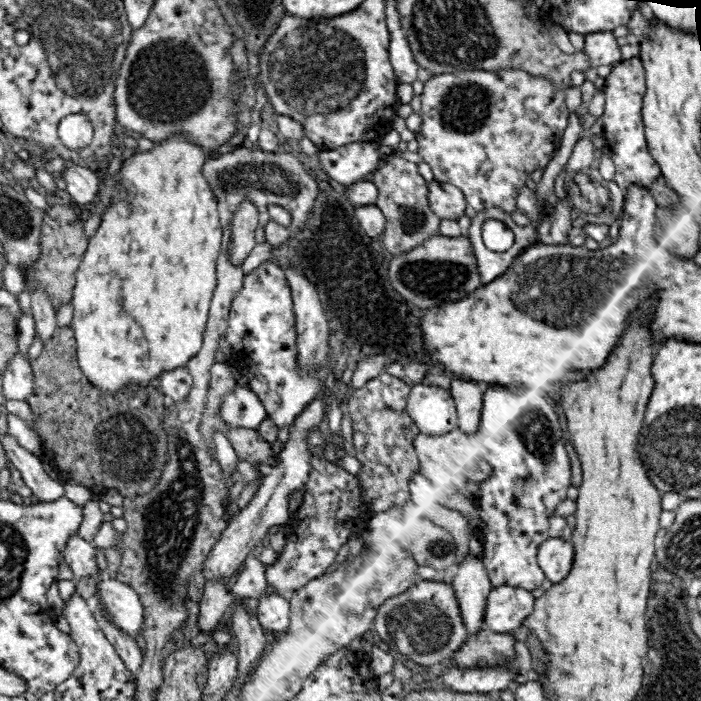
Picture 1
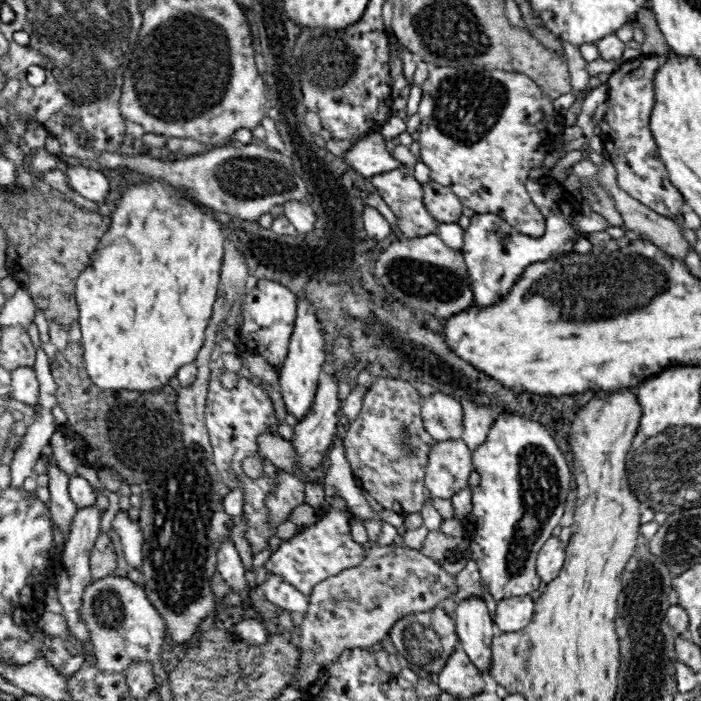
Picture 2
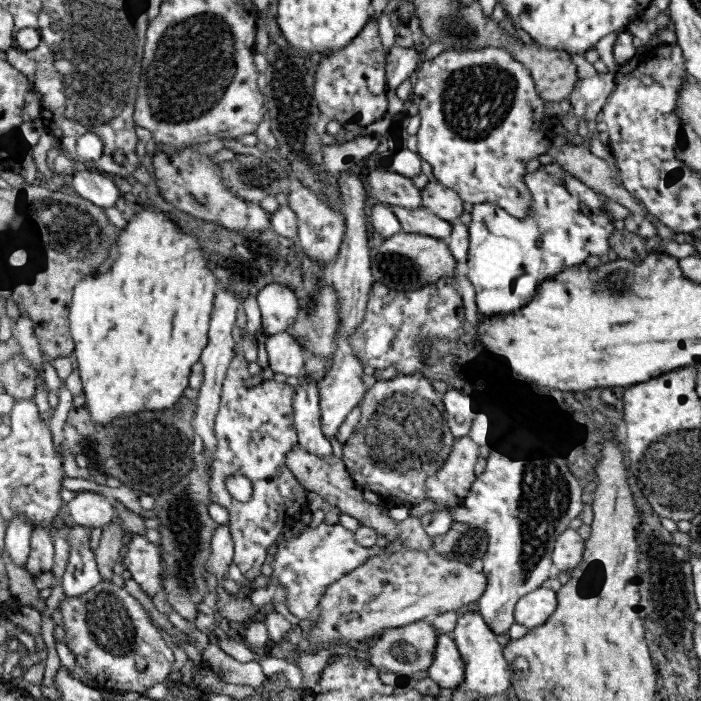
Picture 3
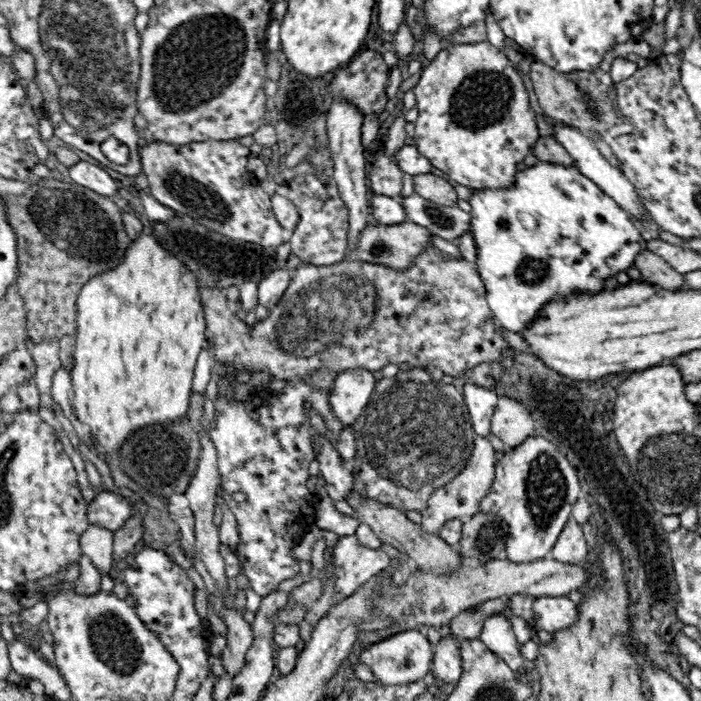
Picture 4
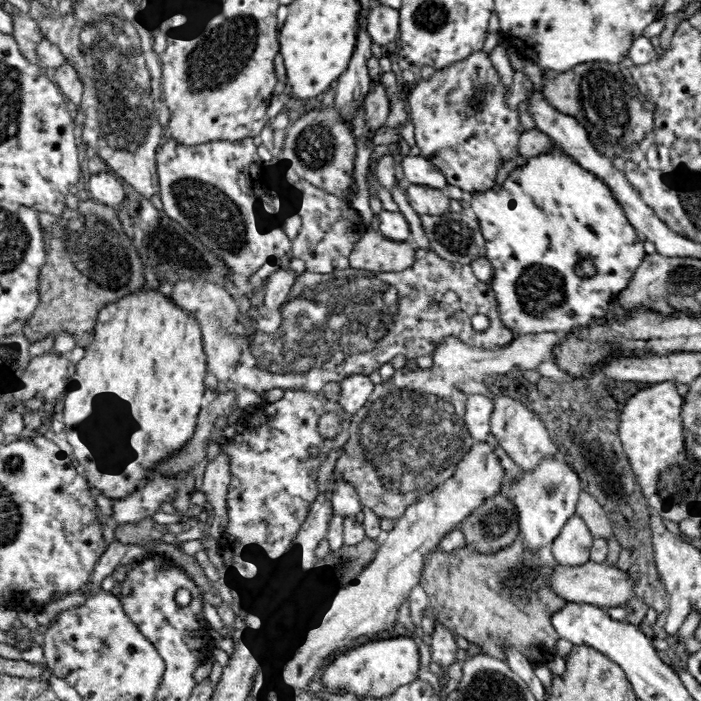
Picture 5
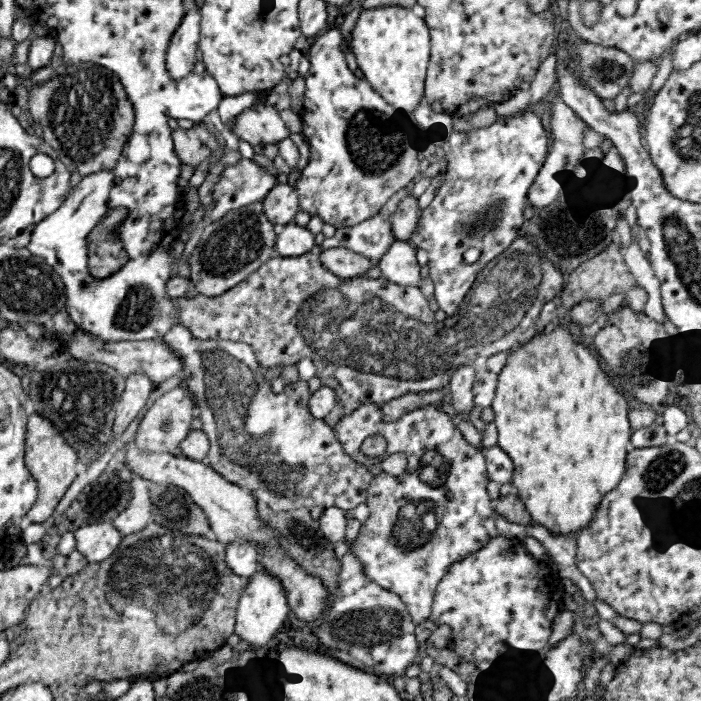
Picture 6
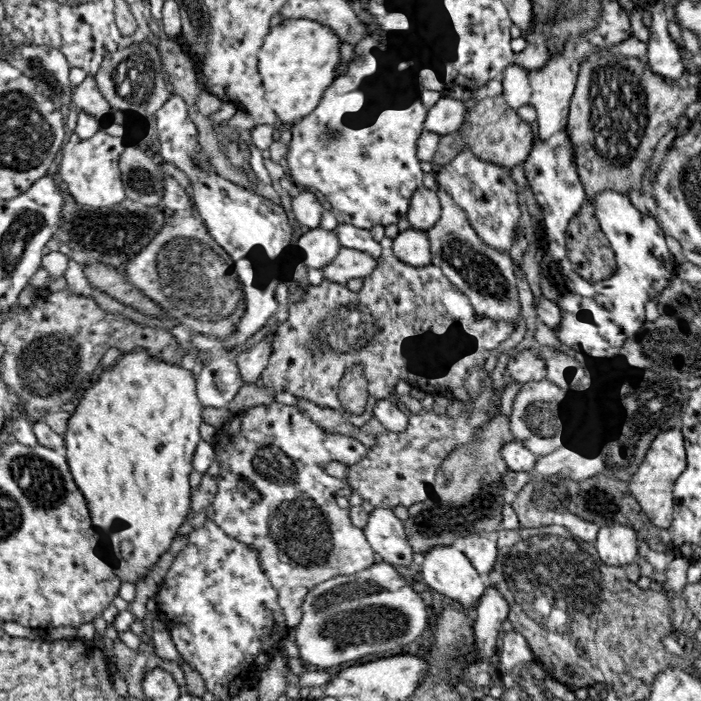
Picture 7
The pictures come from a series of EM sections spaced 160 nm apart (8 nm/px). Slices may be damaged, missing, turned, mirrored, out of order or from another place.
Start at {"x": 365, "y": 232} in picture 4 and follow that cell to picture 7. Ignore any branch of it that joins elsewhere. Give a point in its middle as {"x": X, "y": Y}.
{"x": 348, "y": 263}

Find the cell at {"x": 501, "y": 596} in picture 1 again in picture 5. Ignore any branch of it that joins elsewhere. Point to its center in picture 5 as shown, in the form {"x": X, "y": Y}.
{"x": 655, "y": 683}

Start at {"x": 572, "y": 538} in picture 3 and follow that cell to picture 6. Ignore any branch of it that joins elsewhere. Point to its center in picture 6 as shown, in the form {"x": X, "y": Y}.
{"x": 97, "y": 542}

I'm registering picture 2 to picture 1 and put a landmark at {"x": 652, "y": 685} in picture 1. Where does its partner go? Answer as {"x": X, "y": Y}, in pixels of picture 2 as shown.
{"x": 622, "y": 684}

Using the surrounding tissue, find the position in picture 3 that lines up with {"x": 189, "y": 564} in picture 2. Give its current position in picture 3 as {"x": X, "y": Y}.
{"x": 186, "y": 572}

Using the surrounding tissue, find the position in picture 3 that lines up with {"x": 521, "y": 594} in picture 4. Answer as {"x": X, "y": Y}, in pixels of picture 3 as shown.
{"x": 522, "y": 590}

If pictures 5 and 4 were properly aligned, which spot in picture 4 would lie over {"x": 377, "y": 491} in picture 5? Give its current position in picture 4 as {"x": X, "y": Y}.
{"x": 390, "y": 497}

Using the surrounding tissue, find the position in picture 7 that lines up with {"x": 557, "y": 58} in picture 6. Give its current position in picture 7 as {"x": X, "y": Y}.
{"x": 152, "y": 64}

